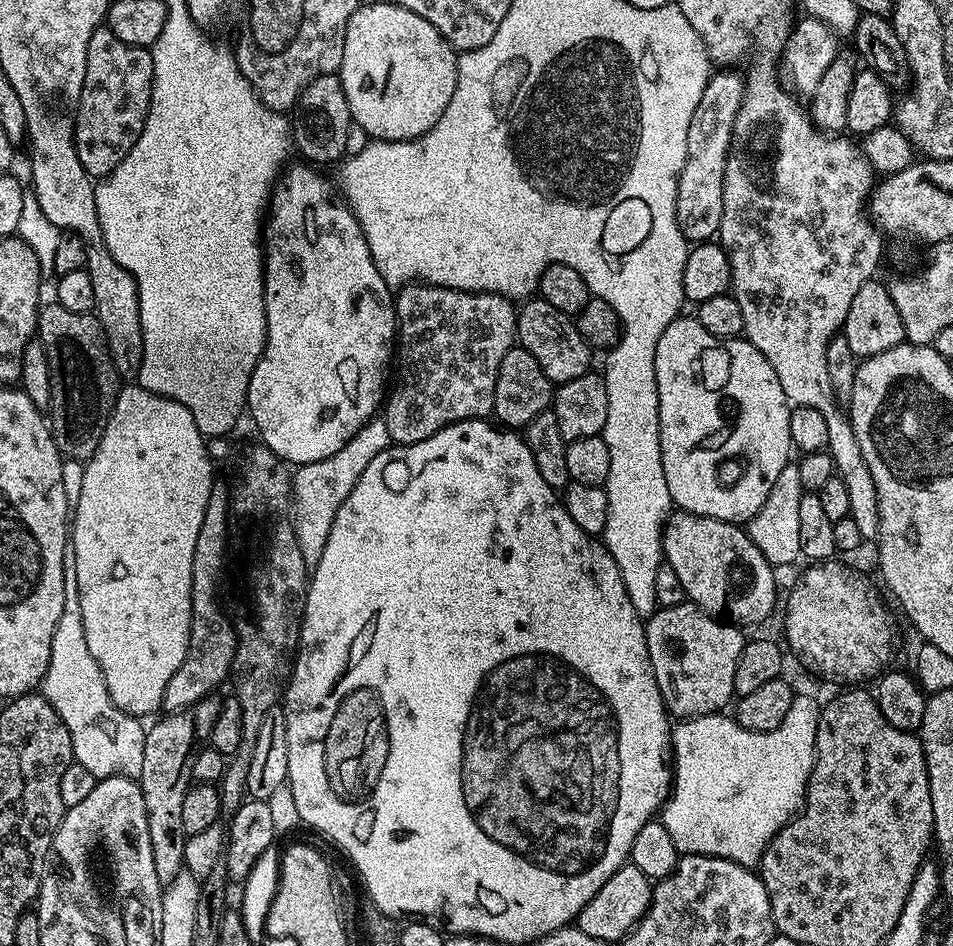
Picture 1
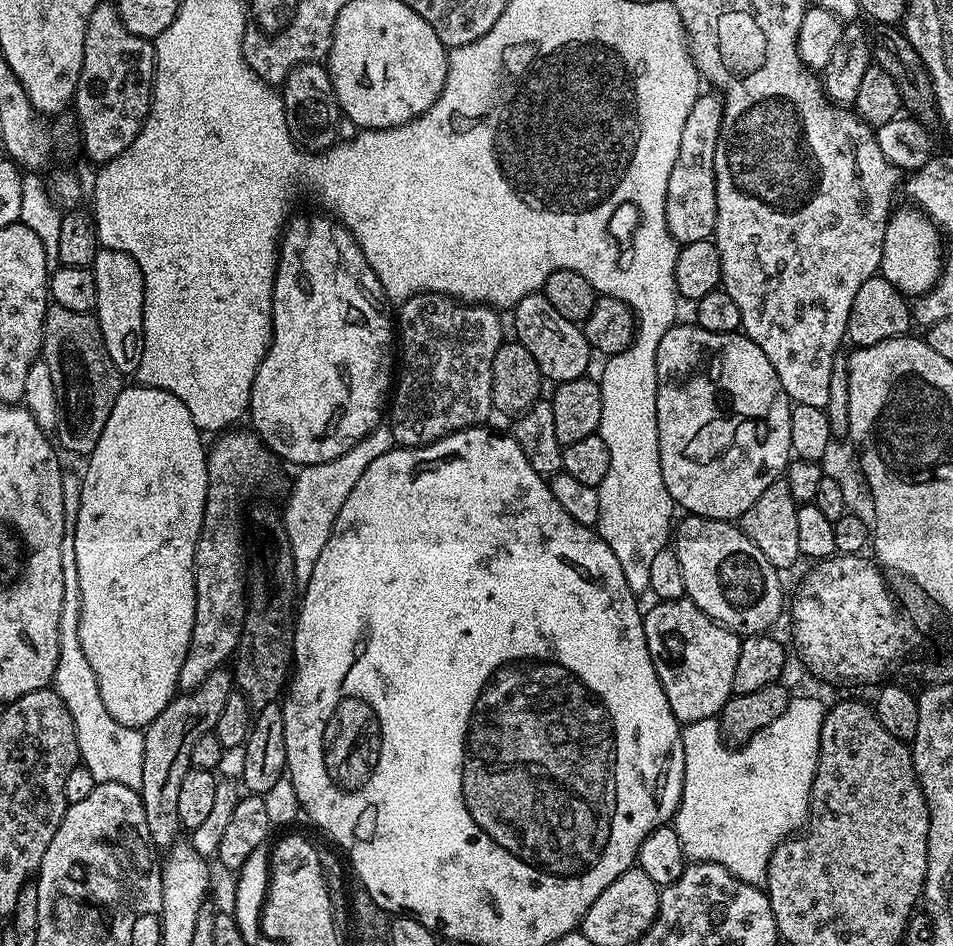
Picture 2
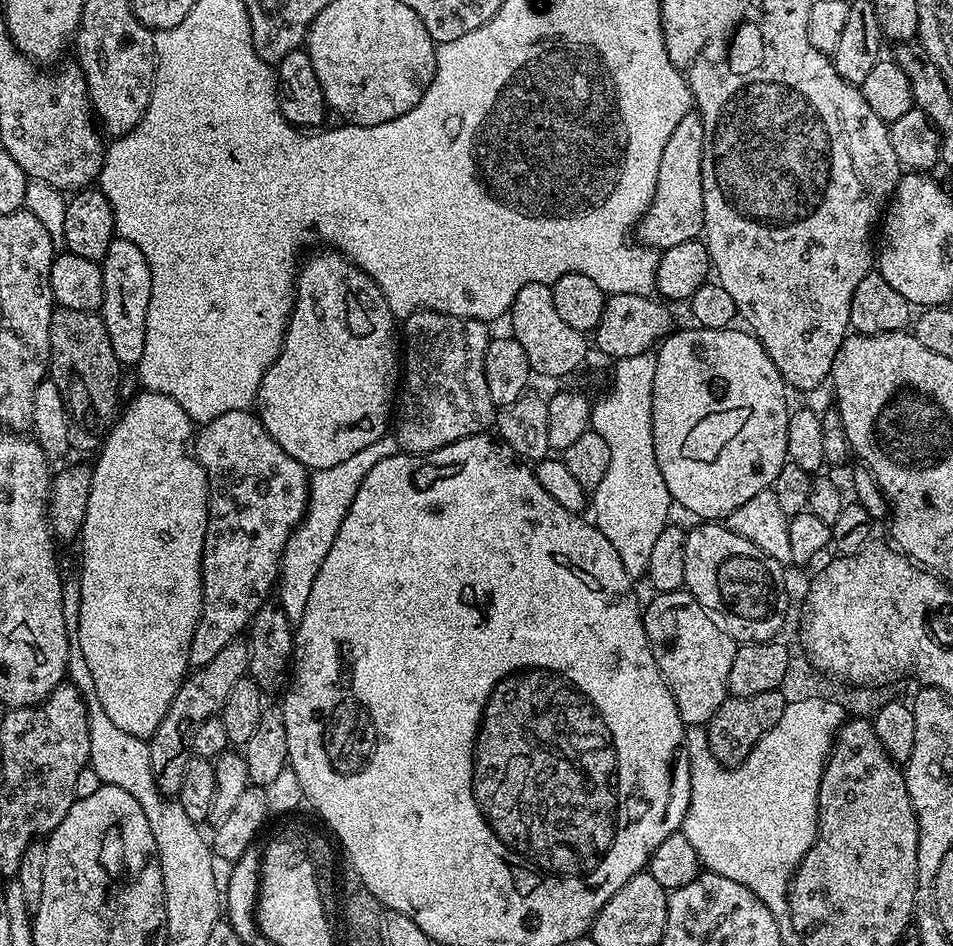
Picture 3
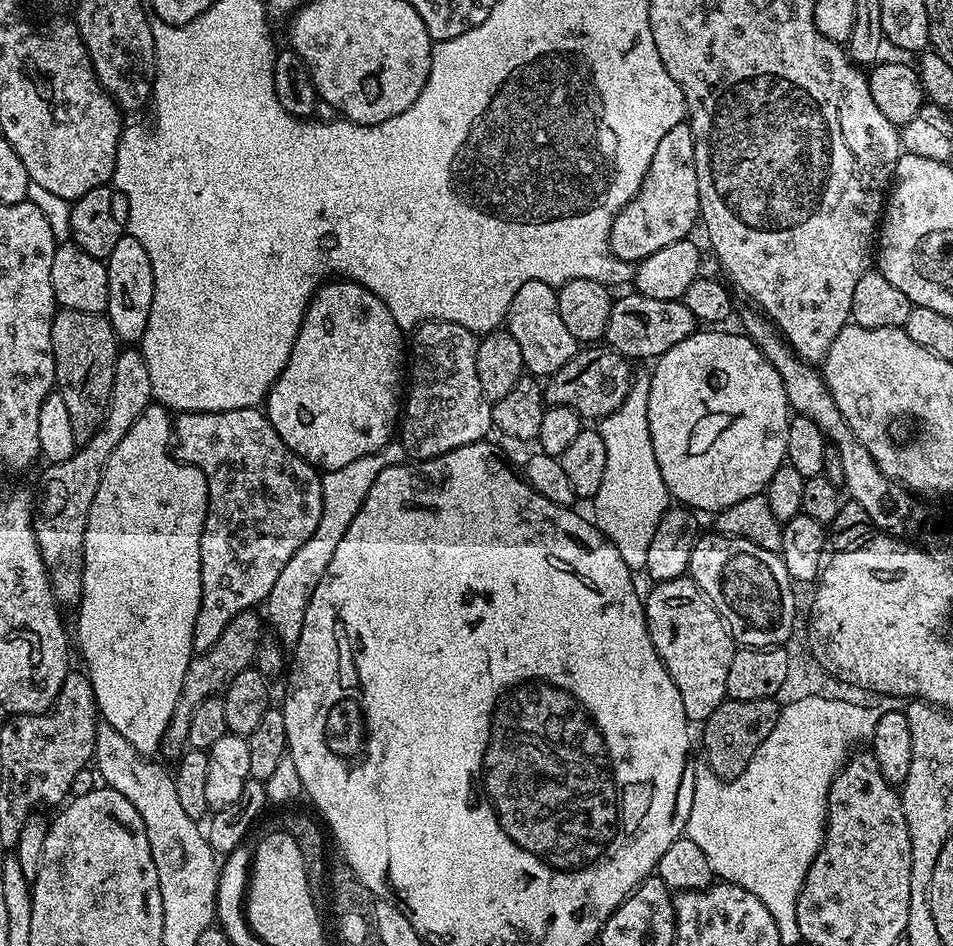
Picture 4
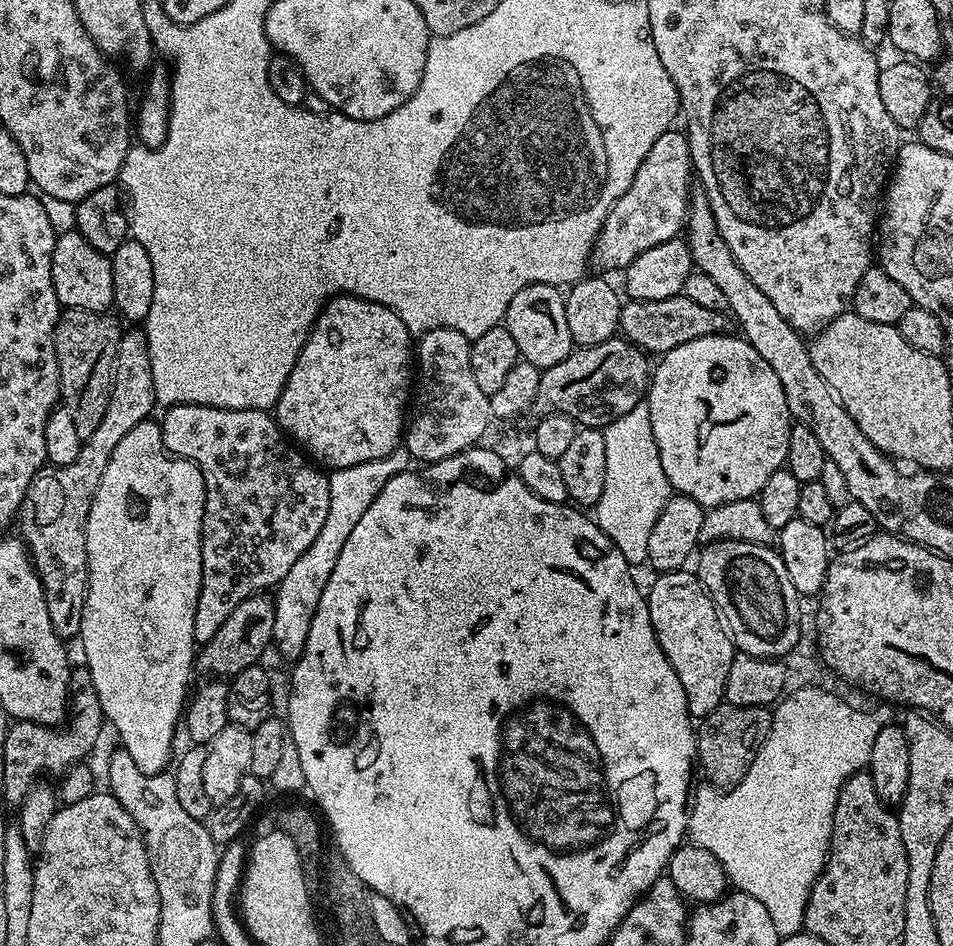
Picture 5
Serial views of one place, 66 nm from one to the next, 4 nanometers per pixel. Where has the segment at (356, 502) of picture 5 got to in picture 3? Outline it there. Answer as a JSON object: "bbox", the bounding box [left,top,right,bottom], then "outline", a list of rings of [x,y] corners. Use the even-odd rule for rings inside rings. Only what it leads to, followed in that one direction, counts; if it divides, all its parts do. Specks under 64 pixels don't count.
{"bbox":[278,434,401,622],"outline":[[[386,434],[378,438],[378,442],[370,442],[358,454],[346,458],[346,462],[338,462],[338,466],[317,468],[308,478],[308,509],[300,520],[300,525],[292,531],[288,545],[280,559],[278,573],[278,603],[288,621],[298,622],[302,614],[306,614],[306,602],[310,602],[310,590],[314,586],[314,578],[318,578],[318,570],[322,570],[322,562],[326,562],[326,554],[330,554],[330,546],[334,546],[334,538],[338,538],[338,530],[342,526],[342,518],[350,510],[350,502],[354,502],[354,494],[358,494],[358,486],[362,486],[362,478],[382,462],[382,458],[390,458],[401,451],[395,435]]]}

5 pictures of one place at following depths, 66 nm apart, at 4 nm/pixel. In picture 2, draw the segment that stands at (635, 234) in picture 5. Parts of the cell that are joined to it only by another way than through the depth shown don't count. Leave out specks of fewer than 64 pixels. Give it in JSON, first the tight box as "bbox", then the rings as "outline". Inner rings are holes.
{"bbox":[664,94,718,246],"outline":[[[701,94],[696,97],[694,106],[690,106],[690,114],[686,117],[686,126],[682,126],[682,140],[678,142],[678,156],[674,158],[674,166],[670,170],[670,180],[666,186],[664,202],[664,218],[668,233],[680,246],[707,240],[716,231],[716,179],[712,160],[712,143],[718,136],[716,114],[717,107],[714,106],[713,100],[706,100]]]}

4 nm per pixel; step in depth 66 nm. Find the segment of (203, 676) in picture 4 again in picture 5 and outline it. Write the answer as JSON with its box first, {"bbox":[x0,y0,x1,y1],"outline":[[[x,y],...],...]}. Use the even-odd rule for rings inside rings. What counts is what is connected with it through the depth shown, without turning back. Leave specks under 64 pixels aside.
{"bbox":[194,594,274,678],"outline":[[[261,594],[246,598],[246,602],[238,602],[238,606],[234,606],[230,618],[226,618],[226,622],[222,622],[222,626],[218,626],[218,634],[214,634],[214,638],[210,638],[210,642],[206,642],[199,649],[194,661],[195,671],[197,673],[208,672],[204,674],[212,678],[231,678],[242,670],[259,665],[261,663],[260,655],[267,648],[269,651],[272,644],[274,634],[272,601],[271,595]]]}

